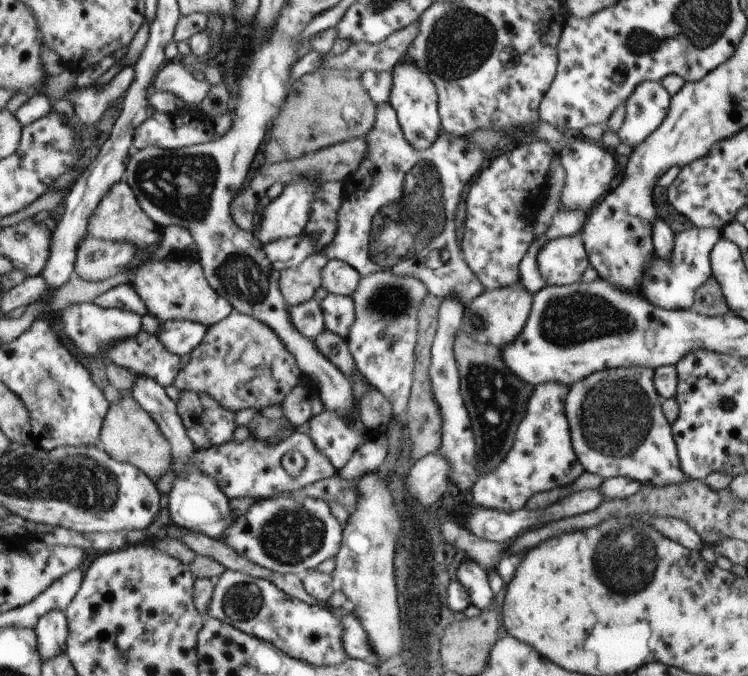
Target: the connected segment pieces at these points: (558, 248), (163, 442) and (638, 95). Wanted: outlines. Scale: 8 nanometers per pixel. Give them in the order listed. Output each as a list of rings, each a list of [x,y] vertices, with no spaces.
[[[584,226],[572,236],[552,238],[538,251],[536,260],[547,286],[569,285],[582,278],[590,262],[582,230]]]
[[[133,391],[123,393],[124,400],[120,400],[118,404],[111,404],[107,420],[103,424],[101,446],[116,460],[136,464],[152,480],[159,482],[164,478],[164,474],[170,472],[175,462],[172,442],[168,440],[155,417],[140,404]]]
[[[659,82],[640,83],[627,100],[624,122],[617,132],[620,142],[633,149],[650,136],[666,118],[670,100]]]

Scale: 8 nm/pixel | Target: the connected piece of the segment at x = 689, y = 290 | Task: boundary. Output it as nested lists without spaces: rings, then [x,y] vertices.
[[[693,227],[674,235],[674,250],[670,260],[662,260],[654,256],[650,266],[642,276],[641,295],[657,307],[676,311],[688,310],[695,302],[696,292],[700,286],[710,279],[710,252],[722,238],[722,230],[717,228]]]

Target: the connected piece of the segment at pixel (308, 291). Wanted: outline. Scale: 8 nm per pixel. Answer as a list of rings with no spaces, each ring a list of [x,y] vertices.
[[[317,252],[298,268],[292,267],[282,271],[281,286],[292,307],[314,299],[323,286],[323,272],[330,262],[332,258]]]

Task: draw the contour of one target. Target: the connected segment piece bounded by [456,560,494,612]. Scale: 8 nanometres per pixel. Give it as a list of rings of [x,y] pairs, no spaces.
[[[476,561],[462,562],[456,570],[456,580],[464,585],[464,588],[470,593],[471,604],[478,610],[488,610],[494,600],[494,592],[488,584],[486,570]]]

